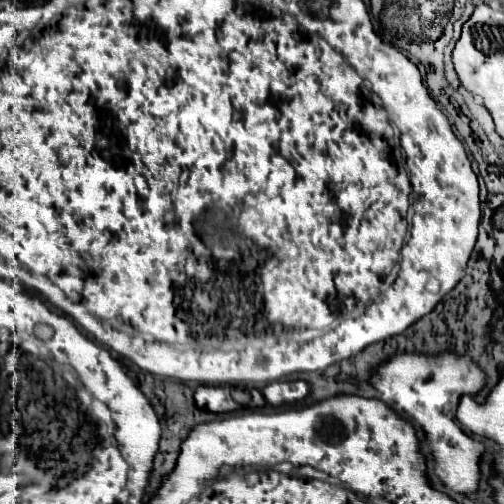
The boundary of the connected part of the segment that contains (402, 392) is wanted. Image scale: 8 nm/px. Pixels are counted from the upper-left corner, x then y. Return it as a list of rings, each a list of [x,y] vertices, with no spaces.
[[[453,352],[425,354],[393,354],[381,366],[373,370],[369,384],[377,390],[382,401],[395,411],[401,411],[415,424],[423,428],[435,458],[435,476],[453,492],[471,496],[479,490],[479,460],[483,454],[483,442],[468,435],[455,420],[455,408],[463,394],[475,396],[483,384],[483,370],[469,358]]]

